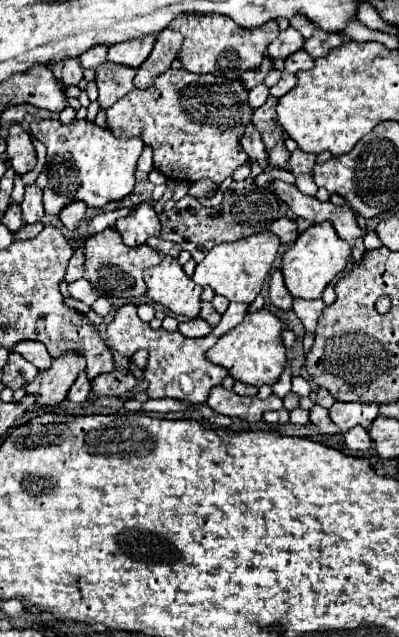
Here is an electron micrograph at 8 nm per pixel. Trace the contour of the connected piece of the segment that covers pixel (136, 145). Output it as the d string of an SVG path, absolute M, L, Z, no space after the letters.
M76 118L70 124L62 124L60 120L32 122L30 134L48 148L46 168L36 180L44 192L44 208L48 214L58 214L74 200L84 200L88 206L100 208L106 202L122 200L134 190L136 162L144 148L140 136L122 140L116 138L108 128L100 128L90 120Z

